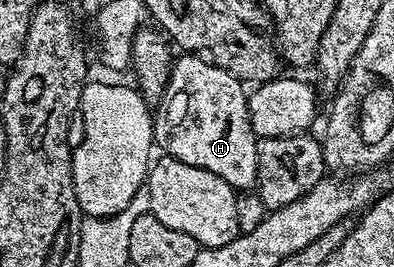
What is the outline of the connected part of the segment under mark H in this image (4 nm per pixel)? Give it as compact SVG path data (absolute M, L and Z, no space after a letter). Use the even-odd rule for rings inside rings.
M181 55L169 73L168 96L160 102L161 110L153 117L153 140L166 157L203 167L219 175L234 190L251 190L258 184L257 142L249 122L249 98L246 86L233 74L201 55ZM218 101L221 105L213 105ZM233 104L233 105L229 105Z

